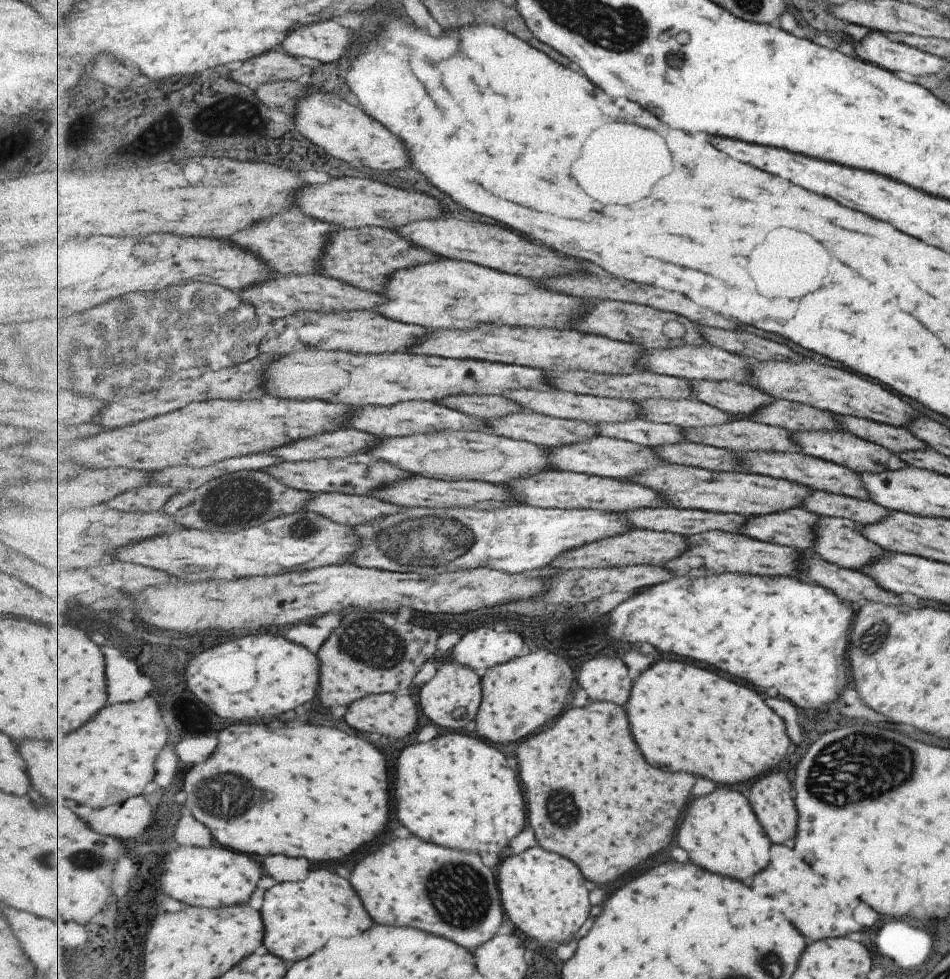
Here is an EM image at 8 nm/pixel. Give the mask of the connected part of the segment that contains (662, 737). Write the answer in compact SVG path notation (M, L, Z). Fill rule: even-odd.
M661 660L643 672L635 680L635 694L631 694L627 714L631 714L631 730L635 730L635 740L643 754L647 754L647 762L671 772L699 774L719 784L745 782L779 766L791 746L785 720L765 704L761 694L717 672L681 660Z

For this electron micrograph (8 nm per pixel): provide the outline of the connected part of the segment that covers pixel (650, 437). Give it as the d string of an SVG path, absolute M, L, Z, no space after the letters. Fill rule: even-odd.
M627 420L617 424L596 424L601 437L619 438L643 446L659 448L669 444L689 442L683 436L683 426L643 420Z

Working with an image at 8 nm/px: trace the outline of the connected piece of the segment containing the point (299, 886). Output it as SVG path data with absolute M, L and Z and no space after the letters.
M313 870L301 882L283 882L264 894L264 905L260 910L267 918L267 952L295 962L321 950L333 936L357 936L373 926L371 916L361 904L351 882L337 876L333 870Z

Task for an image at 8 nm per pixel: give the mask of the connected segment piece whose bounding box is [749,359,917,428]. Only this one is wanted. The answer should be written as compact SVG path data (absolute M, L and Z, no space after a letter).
M750 359L751 384L777 399L811 404L815 408L827 410L835 415L857 417L895 428L907 426L913 418L917 418L917 412L905 404L901 398L889 394L879 384L873 384L871 380L859 378L857 374L851 374L843 368L833 368L819 362L761 362Z

